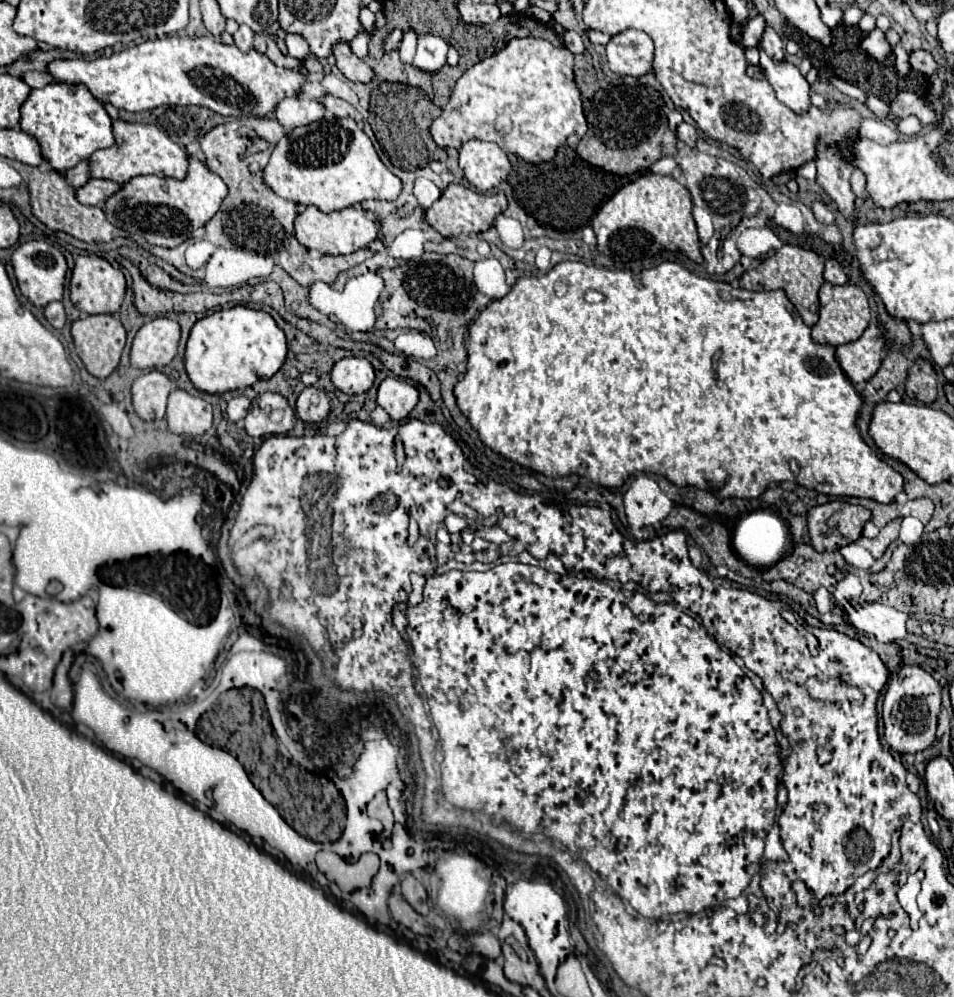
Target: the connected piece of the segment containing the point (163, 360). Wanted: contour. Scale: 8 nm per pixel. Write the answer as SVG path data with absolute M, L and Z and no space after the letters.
M165 316L143 324L131 346L131 366L139 370L167 366L177 354L179 334L179 324Z

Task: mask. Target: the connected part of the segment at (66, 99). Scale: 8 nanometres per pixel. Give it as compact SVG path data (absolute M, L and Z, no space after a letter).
M53 82L41 90L31 90L29 102L21 106L21 130L39 140L43 158L59 172L77 166L93 152L115 144L113 122L103 102L99 102L87 86Z

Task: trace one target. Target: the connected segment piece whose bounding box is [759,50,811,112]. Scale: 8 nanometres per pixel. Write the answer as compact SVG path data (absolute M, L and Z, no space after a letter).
M763 50L759 54L761 54L759 68L765 74L765 80L773 86L777 98L795 112L807 110L811 106L809 82L797 70L797 66L787 60L775 60L767 56Z

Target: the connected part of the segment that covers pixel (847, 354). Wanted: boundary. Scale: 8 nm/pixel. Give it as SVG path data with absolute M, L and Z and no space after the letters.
M873 322L867 326L859 340L837 348L837 360L841 362L841 368L845 370L847 378L853 384L863 384L871 380L881 368L883 352L885 352L883 330L879 328L877 322Z

